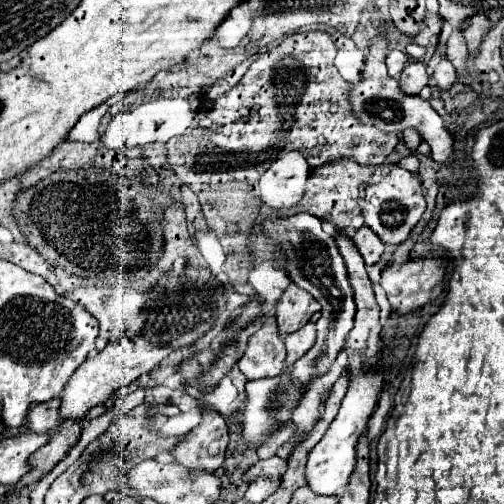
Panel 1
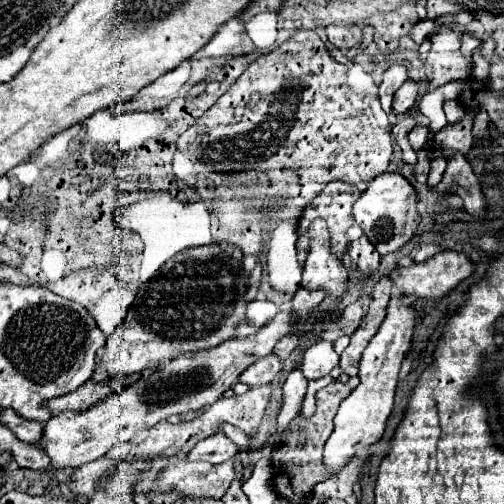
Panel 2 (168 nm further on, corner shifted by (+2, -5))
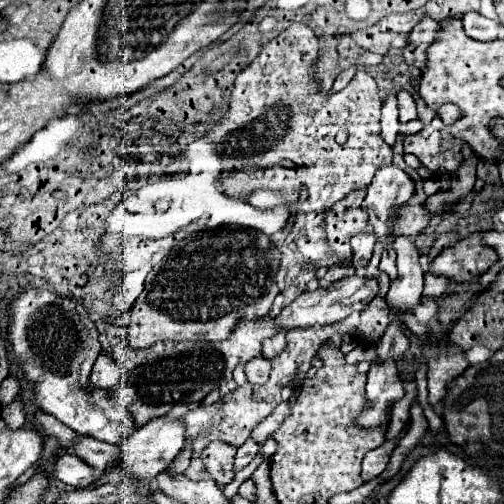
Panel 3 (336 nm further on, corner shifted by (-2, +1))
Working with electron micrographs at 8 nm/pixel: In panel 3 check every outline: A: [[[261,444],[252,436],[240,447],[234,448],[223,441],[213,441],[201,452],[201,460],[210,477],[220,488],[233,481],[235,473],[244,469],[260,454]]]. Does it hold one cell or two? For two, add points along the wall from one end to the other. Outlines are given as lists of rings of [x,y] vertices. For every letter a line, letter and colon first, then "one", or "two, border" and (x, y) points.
A: two, border (237, 448), (232, 462), (232, 469), (235, 472)

